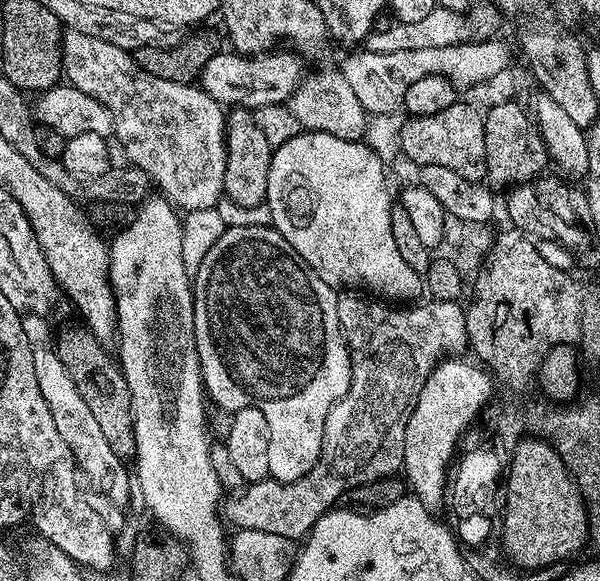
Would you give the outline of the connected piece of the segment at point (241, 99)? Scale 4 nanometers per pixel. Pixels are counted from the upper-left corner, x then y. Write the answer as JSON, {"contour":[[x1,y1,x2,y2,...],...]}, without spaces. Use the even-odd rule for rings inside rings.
{"contour":[[238,52,230,53,215,53,197,79,202,90,213,96,213,100,217,100,224,108,242,108,253,112,269,104,282,106,290,103,293,92,305,77,302,60,293,54,264,52,258,56,248,56]]}

